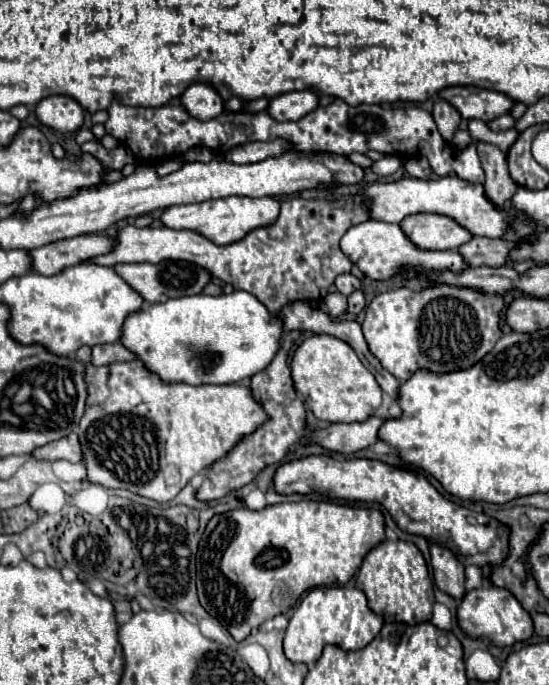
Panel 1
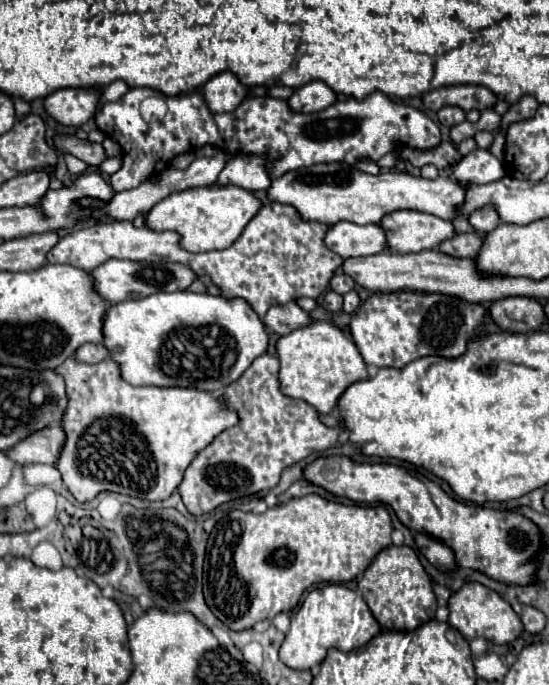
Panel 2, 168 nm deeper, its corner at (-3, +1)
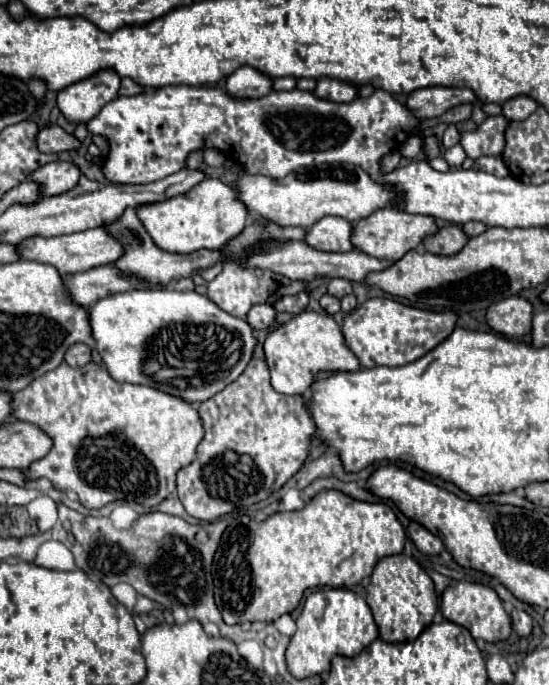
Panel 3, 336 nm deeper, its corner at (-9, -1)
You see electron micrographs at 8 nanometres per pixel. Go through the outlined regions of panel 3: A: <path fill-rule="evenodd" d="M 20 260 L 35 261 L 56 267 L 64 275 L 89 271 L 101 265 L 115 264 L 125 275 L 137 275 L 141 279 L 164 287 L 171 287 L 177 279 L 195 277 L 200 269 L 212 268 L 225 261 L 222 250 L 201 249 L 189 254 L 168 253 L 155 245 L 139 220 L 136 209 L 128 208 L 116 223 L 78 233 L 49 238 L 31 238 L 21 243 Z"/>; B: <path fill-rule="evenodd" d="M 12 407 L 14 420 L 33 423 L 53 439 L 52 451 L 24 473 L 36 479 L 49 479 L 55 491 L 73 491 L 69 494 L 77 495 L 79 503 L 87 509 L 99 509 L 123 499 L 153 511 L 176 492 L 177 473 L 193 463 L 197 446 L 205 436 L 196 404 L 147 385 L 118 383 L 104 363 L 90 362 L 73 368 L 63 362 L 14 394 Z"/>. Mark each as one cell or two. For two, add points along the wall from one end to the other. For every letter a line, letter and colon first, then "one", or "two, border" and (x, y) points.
A: two, border (104, 228), (125, 248), (125, 252), (113, 263)
B: one

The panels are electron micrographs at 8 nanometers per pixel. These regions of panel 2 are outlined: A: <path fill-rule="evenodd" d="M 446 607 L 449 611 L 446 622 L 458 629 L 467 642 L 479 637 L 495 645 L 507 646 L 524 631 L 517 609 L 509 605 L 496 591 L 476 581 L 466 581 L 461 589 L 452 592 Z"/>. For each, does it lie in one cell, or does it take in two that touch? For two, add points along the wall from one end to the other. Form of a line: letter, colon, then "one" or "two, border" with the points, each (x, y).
A: one

